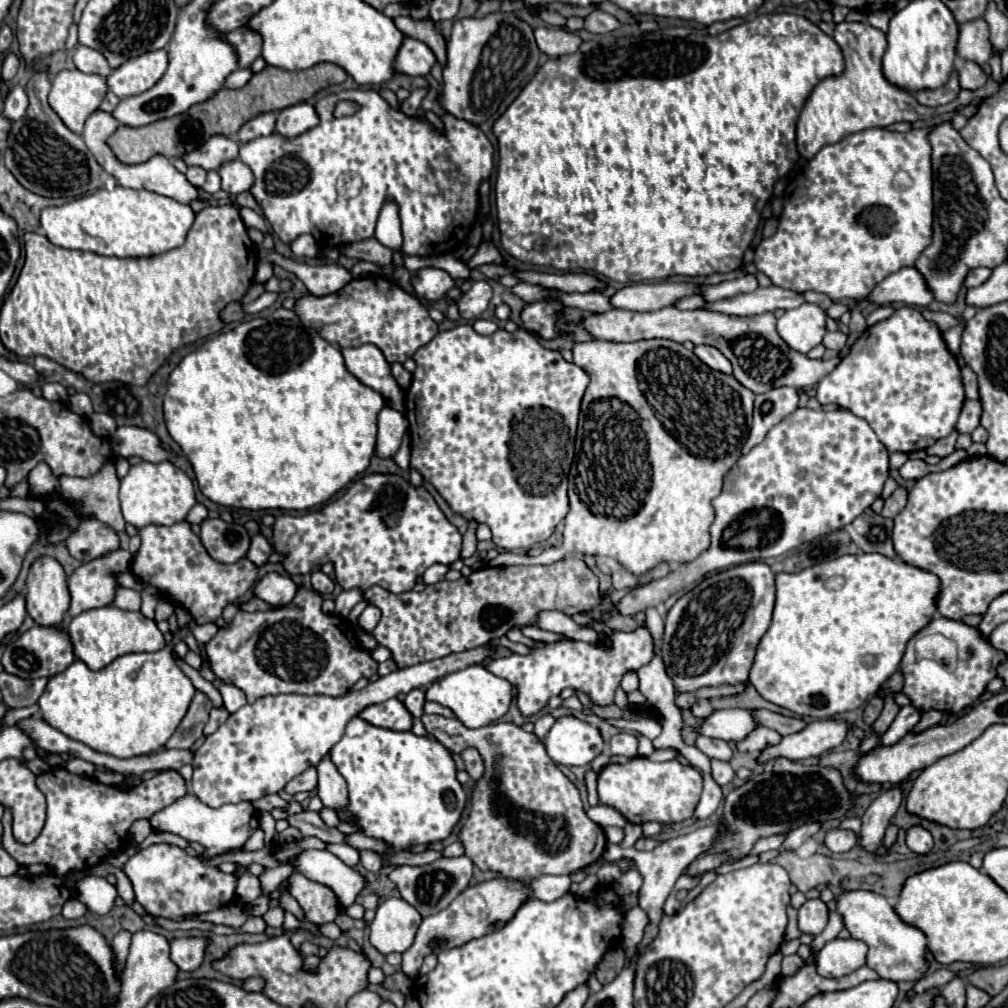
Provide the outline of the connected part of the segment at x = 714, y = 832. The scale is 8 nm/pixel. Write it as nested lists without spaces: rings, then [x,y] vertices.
[[[713,823],[713,825],[707,825],[707,827],[701,827],[689,835],[679,835],[679,837],[671,837],[671,839],[665,839],[661,841],[655,849],[651,851],[637,851],[637,849],[619,849],[619,855],[625,855],[625,857],[631,857],[637,865],[637,871],[641,873],[643,877],[643,885],[639,889],[639,907],[643,911],[647,911],[651,923],[649,927],[645,929],[645,937],[641,941],[641,947],[645,947],[645,939],[649,939],[649,935],[653,935],[653,931],[657,931],[657,919],[661,919],[663,915],[663,903],[667,899],[667,895],[671,893],[675,881],[679,879],[679,875],[683,873],[683,869],[705,849],[709,849],[709,845],[713,845],[719,837],[719,831],[721,831],[721,825],[719,823]]]

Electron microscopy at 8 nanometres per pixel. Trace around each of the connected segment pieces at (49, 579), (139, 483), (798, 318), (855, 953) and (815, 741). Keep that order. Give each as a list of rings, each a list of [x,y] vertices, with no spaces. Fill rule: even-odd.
[[[37,557],[25,581],[27,611],[39,625],[61,627],[69,609],[67,577],[53,557]]]
[[[141,461],[139,465],[133,465],[125,475],[125,479],[121,481],[119,499],[125,521],[135,525],[137,529],[145,525],[167,525],[167,527],[175,525],[183,521],[189,509],[195,505],[191,479],[171,461],[161,461],[161,463]]]
[[[813,303],[789,309],[777,319],[779,337],[799,353],[807,353],[819,345],[825,331],[825,311]]]
[[[833,939],[817,953],[817,973],[823,977],[843,977],[865,965],[867,947],[857,939]]]
[[[841,719],[813,721],[805,729],[781,737],[777,745],[767,745],[757,757],[757,763],[767,763],[779,757],[785,757],[789,761],[819,757],[825,751],[841,745],[845,735],[847,735],[847,723]]]

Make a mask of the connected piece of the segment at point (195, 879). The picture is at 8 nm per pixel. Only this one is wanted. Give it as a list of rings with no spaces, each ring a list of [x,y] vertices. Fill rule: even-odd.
[[[167,843],[141,849],[133,857],[129,857],[123,869],[133,883],[135,899],[151,915],[163,915],[181,921],[185,915],[205,913],[211,907],[215,905],[221,907],[235,897],[235,887],[237,887],[235,875],[221,873],[217,867],[207,867],[197,857],[191,857],[183,849]],[[175,893],[179,895],[179,899],[173,897]]]

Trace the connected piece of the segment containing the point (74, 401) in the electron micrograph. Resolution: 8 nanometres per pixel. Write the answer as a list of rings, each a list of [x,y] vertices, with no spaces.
[[[75,393],[70,396],[69,407],[78,415],[91,415],[93,413],[91,399],[85,393]]]

